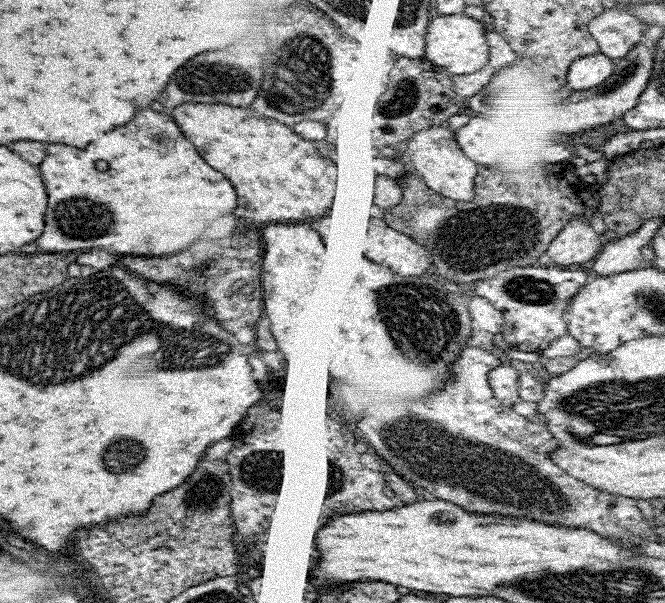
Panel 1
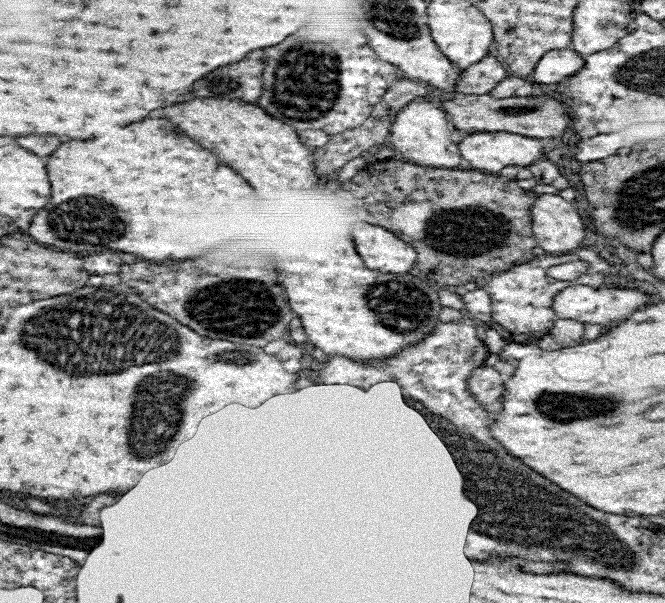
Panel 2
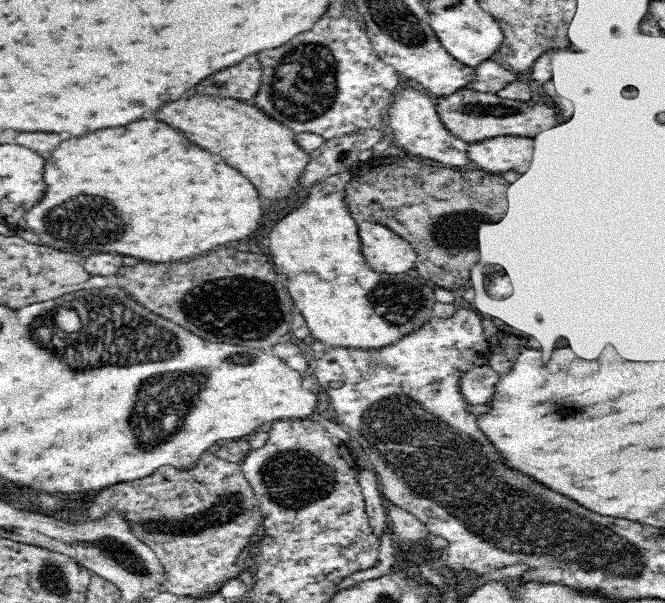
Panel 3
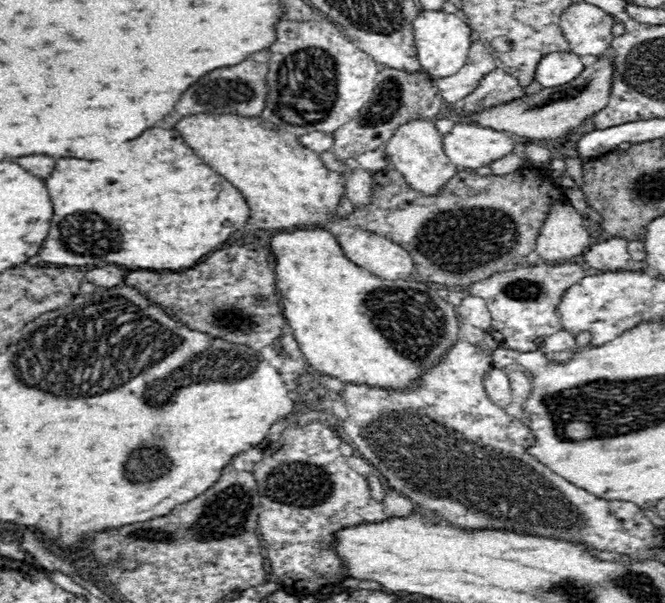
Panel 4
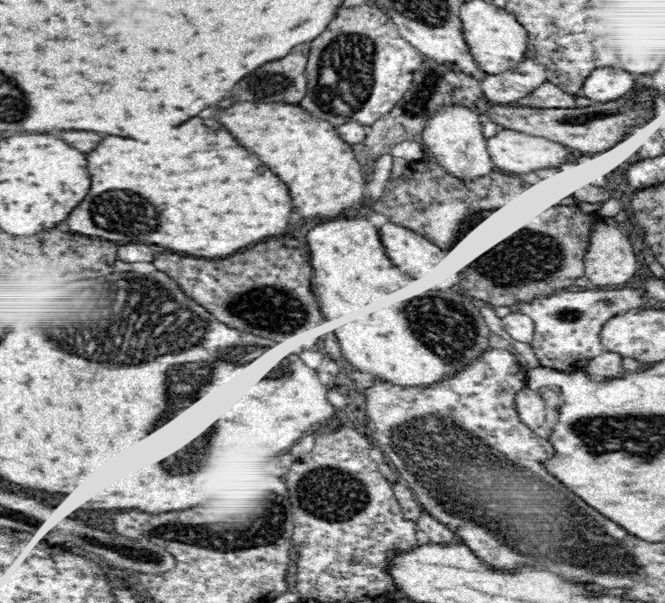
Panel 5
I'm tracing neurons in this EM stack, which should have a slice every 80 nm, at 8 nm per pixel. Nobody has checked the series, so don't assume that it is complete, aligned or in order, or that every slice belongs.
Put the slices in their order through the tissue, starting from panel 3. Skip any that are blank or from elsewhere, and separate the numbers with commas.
3, 2, 5, 4, 1

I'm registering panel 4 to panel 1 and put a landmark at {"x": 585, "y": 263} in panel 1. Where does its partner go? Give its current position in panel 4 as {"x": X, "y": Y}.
{"x": 573, "y": 262}

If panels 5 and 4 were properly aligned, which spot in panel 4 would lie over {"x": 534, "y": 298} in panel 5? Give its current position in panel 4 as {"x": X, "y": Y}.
{"x": 489, "y": 277}

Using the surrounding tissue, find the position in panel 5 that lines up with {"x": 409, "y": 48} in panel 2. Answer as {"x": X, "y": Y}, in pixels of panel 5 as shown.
{"x": 442, "y": 41}

